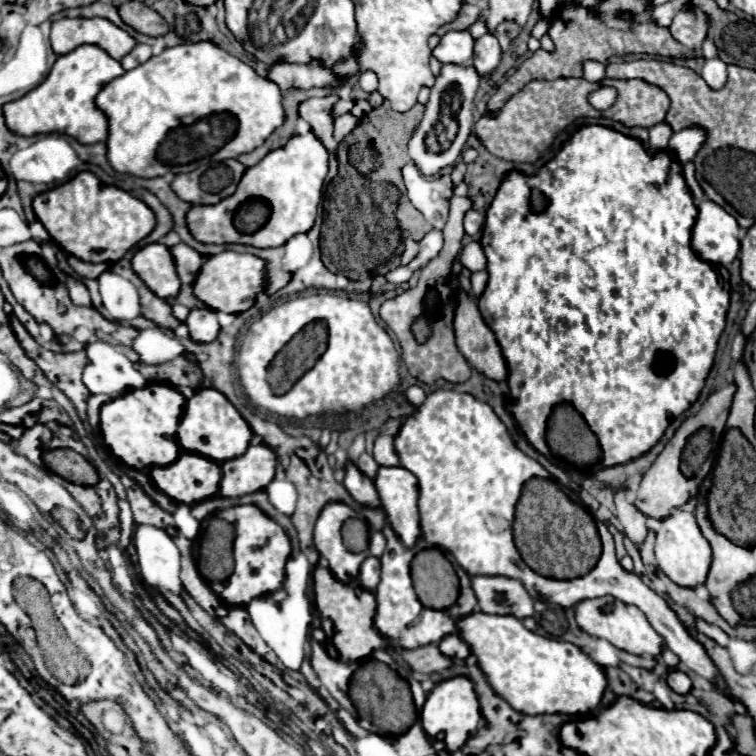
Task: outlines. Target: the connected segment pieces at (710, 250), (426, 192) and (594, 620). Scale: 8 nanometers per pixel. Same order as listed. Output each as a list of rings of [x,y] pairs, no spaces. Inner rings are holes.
[[[713,201],[697,205],[697,221],[691,233],[693,251],[709,263],[729,265],[739,255],[739,225]]]
[[[405,165],[401,173],[413,207],[421,211],[435,229],[443,229],[449,213],[449,199],[453,195],[451,177],[423,177],[415,165]]]
[[[597,597],[597,599],[583,599],[573,609],[575,609],[575,621],[583,633],[597,637],[597,639],[607,639],[609,643],[613,643],[615,647],[619,647],[627,653],[641,655],[641,657],[657,657],[657,655],[661,655],[661,649],[665,647],[665,641],[655,633],[655,629],[649,625],[647,617],[635,605],[625,605],[611,597]],[[605,603],[613,603],[611,613],[601,611],[601,607]]]

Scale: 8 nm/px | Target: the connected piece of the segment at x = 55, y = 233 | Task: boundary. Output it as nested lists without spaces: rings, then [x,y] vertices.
[[[89,171],[77,173],[59,187],[39,193],[33,199],[33,211],[61,249],[89,263],[119,261],[155,227],[155,215],[143,201],[135,199],[127,191],[121,191],[119,187],[103,185]]]

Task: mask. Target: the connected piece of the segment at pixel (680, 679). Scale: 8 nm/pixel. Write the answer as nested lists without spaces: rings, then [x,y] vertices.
[[[671,671],[665,681],[667,681],[667,685],[669,685],[675,693],[687,695],[687,693],[691,691],[691,681],[689,681],[689,677],[687,677],[685,673],[681,673],[681,671]]]

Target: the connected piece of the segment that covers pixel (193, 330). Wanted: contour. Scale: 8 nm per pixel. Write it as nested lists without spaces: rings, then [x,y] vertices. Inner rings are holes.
[[[193,309],[185,319],[185,325],[189,329],[189,337],[197,343],[211,343],[217,339],[219,323],[217,315],[211,309]]]

